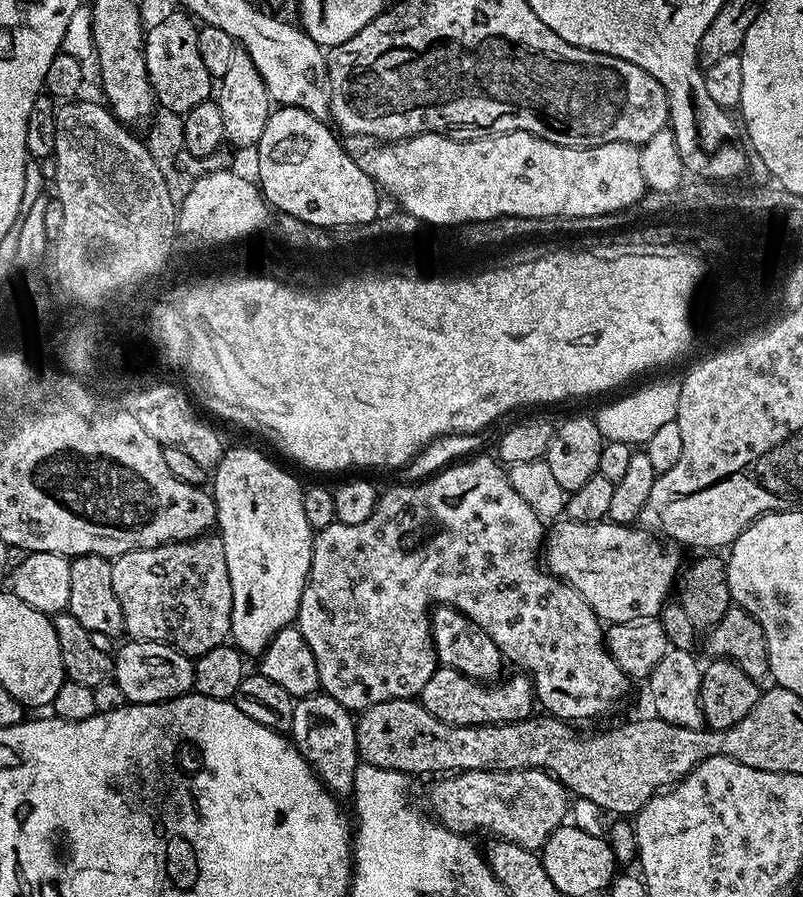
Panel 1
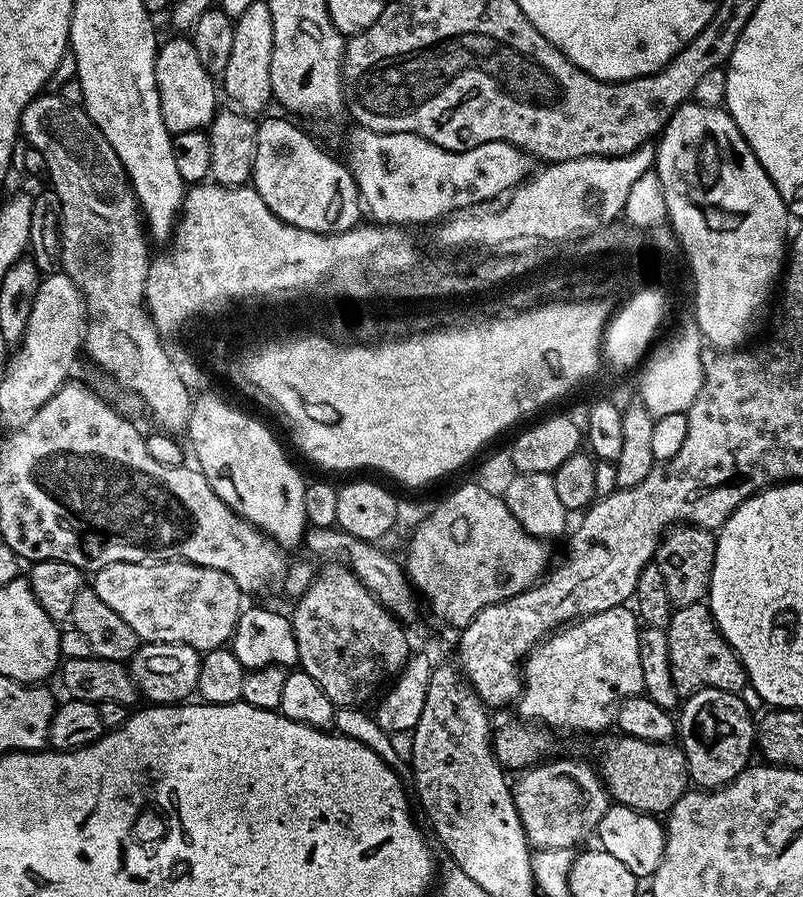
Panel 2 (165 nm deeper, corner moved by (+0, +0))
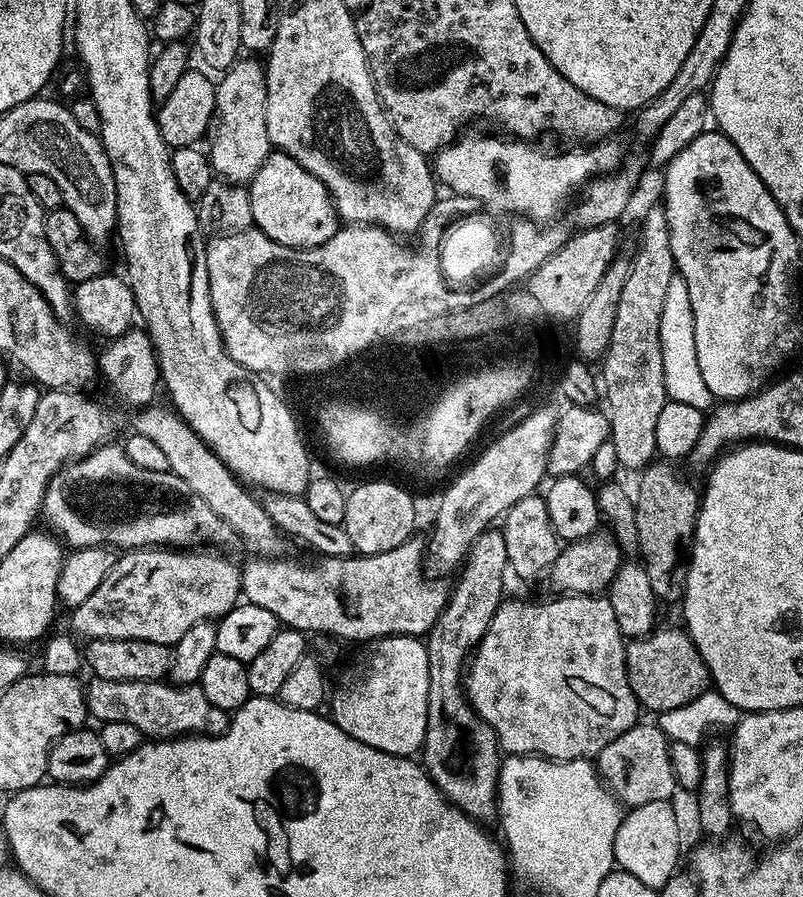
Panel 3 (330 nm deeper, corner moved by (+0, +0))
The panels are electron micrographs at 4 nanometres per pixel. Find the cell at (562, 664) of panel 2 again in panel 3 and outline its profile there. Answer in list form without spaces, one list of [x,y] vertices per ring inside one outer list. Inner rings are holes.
[[[560,594],[556,600],[548,600],[539,604],[536,600],[508,600],[501,603],[494,614],[486,634],[480,639],[480,645],[470,657],[464,678],[464,691],[468,693],[468,700],[472,708],[494,730],[496,742],[505,753],[514,756],[544,756],[548,760],[587,760],[595,758],[618,734],[630,730],[638,722],[638,714],[642,709],[634,698],[634,690],[630,690],[630,682],[626,678],[626,638],[618,630],[618,622],[614,618],[607,595],[593,594],[591,596],[577,596],[575,594]]]

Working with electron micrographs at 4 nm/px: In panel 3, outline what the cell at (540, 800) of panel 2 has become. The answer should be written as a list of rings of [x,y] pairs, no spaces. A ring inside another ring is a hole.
[[[637,722],[633,728],[618,734],[594,758],[596,773],[608,786],[609,792],[625,809],[646,806],[646,802],[669,801],[678,787],[674,766],[670,762],[669,739],[656,722]]]

